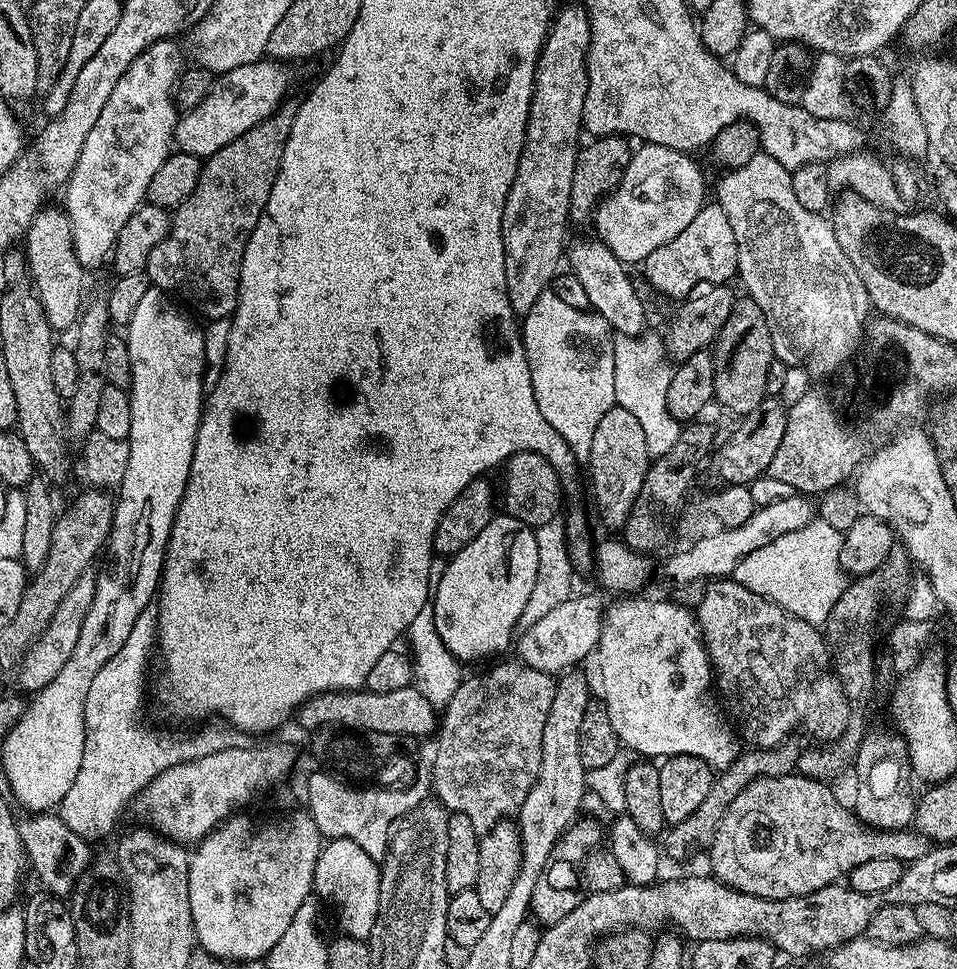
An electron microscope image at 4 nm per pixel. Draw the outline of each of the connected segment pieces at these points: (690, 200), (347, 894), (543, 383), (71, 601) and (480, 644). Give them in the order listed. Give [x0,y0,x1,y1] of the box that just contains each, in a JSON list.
[[594,142,706,266],[314,840,380,941],[522,290,617,450],[18,570,97,693],[430,514,538,662]]

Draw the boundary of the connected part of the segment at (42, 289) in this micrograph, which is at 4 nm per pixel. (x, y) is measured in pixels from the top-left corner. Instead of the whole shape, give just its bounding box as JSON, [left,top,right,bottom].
[26,206,86,330]

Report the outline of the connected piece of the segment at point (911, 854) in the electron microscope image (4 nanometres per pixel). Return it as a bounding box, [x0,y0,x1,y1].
[706,774,934,900]

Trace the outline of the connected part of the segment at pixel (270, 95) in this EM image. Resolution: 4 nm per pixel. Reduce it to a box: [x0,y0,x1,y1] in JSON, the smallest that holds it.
[175,58,288,158]

